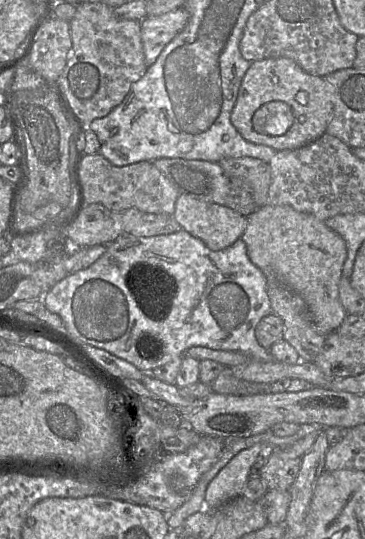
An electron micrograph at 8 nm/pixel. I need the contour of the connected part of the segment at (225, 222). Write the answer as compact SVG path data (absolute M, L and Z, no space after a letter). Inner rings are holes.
M179 194L173 214L181 227L213 250L222 250L241 238L247 217L216 203Z

